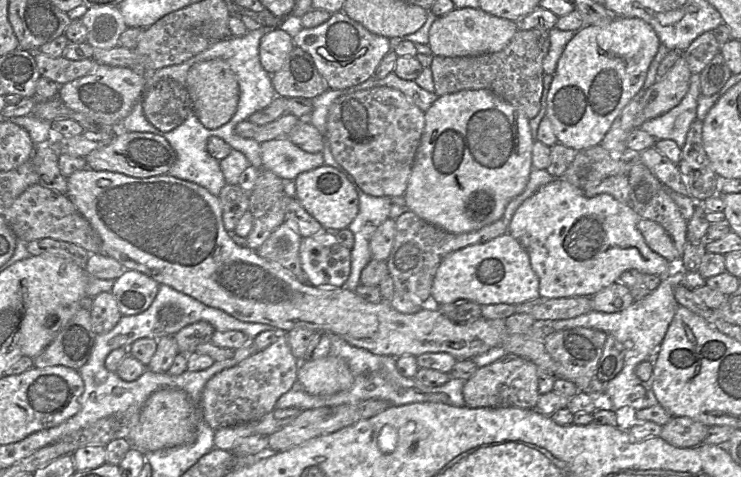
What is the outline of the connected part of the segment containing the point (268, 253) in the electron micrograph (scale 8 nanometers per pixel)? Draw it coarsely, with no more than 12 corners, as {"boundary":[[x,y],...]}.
{"boundary":[[287,222],[256,253],[290,271],[302,284],[302,237]]}

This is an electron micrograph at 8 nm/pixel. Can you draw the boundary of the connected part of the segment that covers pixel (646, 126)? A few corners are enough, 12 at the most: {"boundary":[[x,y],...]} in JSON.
{"boundary":[[700,73],[689,91],[667,113],[639,129],[656,140],[673,140],[682,149],[697,119]]}

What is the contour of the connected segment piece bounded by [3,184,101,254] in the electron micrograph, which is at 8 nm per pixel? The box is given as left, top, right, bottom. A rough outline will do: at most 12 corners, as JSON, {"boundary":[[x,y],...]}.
{"boundary":[[39,184],[3,215],[17,239],[101,253],[67,195]]}

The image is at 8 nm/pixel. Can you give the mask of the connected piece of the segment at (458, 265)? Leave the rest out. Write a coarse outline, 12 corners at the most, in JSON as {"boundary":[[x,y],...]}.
{"boundary":[[508,232],[448,254],[431,305],[520,304],[539,295]]}

